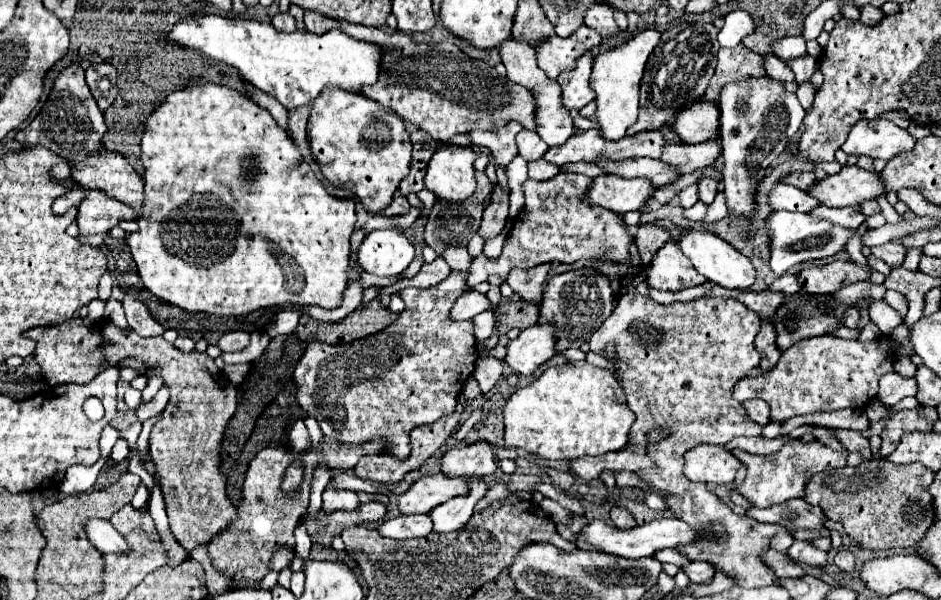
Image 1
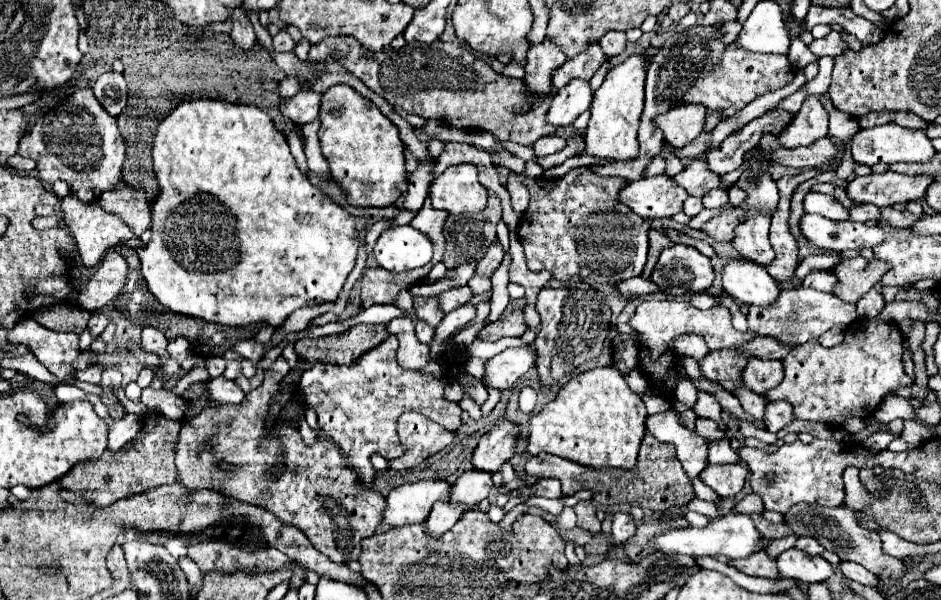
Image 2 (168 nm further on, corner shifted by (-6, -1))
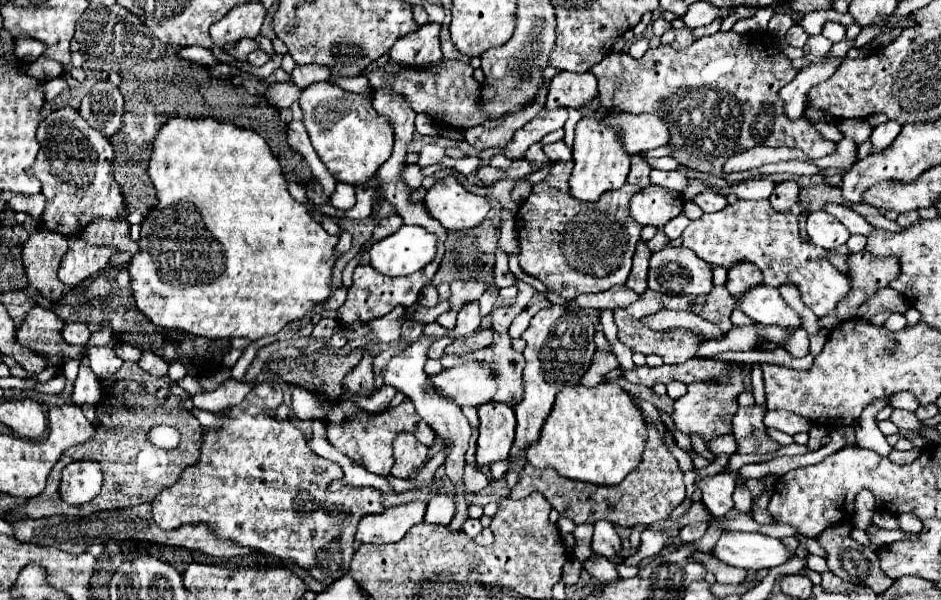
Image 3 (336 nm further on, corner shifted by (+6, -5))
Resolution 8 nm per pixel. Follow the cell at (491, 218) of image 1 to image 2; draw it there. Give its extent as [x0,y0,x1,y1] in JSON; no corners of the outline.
[477,240,503,276]

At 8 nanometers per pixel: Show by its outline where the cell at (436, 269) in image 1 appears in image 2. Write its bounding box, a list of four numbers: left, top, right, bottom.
[517,166,649,284]

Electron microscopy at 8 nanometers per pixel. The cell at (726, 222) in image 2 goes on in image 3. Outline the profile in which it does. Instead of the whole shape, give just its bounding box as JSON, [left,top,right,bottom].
[681,200,851,316]

